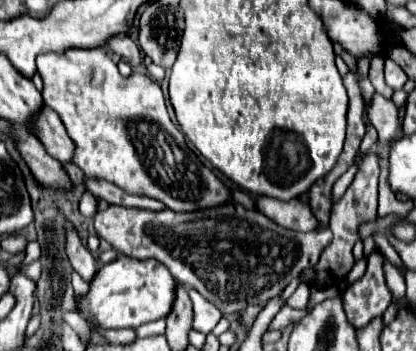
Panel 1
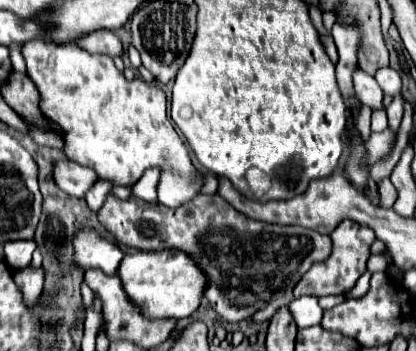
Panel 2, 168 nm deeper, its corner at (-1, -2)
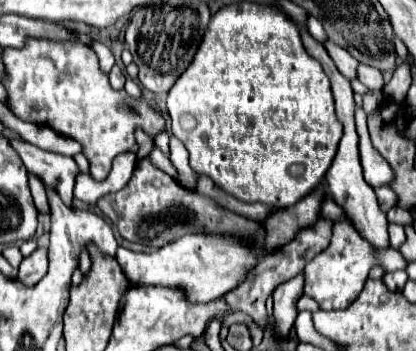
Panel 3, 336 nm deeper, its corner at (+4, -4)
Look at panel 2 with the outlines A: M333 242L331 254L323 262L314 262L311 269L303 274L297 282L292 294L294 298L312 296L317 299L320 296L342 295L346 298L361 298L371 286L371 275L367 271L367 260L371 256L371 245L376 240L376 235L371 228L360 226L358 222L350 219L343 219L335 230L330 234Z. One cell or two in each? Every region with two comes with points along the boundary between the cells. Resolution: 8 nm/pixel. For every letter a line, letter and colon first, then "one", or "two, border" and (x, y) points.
A: two, border (366, 270), (355, 283), (344, 294)

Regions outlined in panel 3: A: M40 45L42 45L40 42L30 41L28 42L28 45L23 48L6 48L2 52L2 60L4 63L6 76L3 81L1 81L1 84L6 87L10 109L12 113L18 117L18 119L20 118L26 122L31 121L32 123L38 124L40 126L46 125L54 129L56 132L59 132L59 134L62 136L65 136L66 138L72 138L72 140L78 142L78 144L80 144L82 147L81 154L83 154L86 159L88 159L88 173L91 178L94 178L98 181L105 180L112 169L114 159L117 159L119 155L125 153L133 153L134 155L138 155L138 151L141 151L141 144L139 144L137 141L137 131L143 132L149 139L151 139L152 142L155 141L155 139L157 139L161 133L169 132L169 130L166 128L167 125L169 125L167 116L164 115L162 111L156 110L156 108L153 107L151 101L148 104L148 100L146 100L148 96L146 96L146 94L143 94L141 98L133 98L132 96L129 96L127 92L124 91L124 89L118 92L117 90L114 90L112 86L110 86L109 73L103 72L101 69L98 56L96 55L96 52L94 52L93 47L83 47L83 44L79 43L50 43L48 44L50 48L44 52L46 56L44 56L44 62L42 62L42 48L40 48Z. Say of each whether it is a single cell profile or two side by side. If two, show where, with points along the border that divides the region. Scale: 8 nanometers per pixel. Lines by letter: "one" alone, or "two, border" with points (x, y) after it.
A: one

